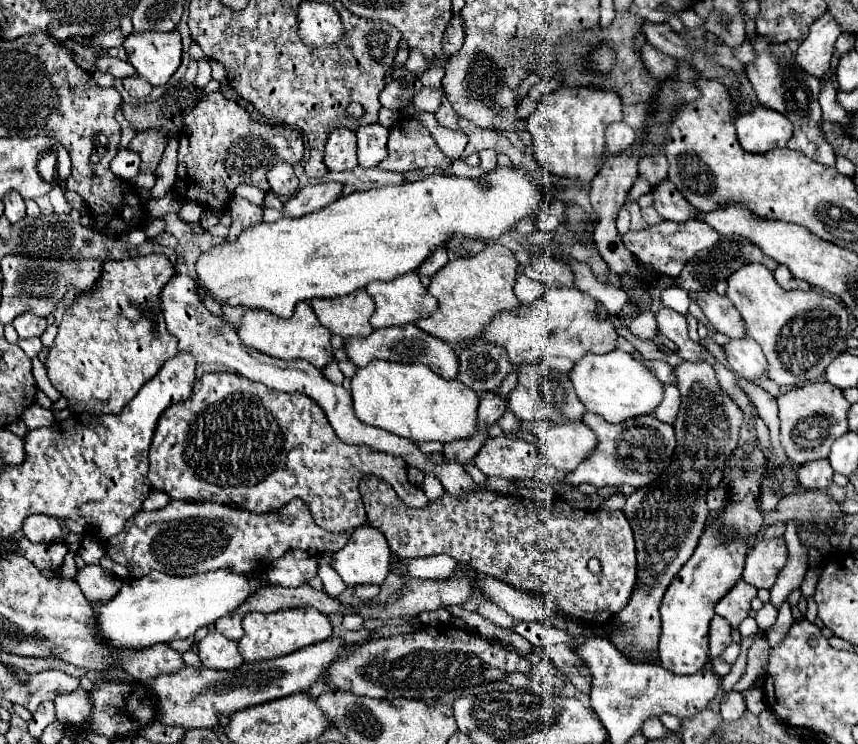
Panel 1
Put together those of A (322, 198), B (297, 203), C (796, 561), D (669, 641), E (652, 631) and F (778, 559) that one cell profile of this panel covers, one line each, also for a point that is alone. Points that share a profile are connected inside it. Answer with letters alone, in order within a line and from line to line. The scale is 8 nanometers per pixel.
A B
C
D
E
F

